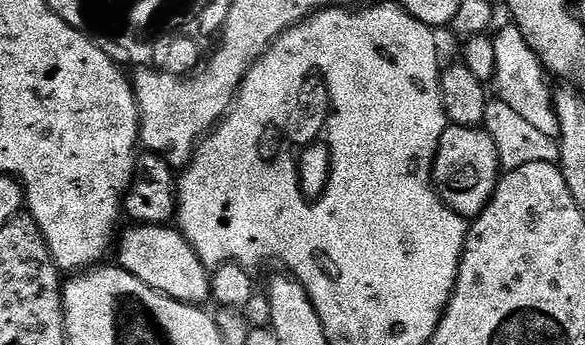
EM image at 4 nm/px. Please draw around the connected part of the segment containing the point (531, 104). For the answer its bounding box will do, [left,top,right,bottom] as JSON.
[493,25,560,141]

